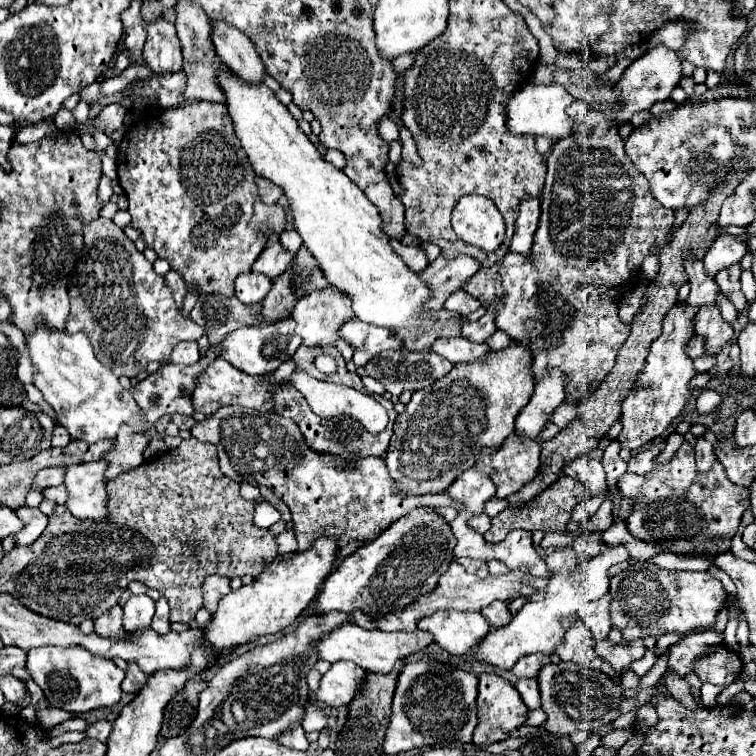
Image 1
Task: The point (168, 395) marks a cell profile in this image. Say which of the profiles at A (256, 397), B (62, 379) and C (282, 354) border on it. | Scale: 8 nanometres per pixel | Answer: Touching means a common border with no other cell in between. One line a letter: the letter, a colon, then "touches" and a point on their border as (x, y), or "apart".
A: touches (195, 384)
B: touches (141, 408)
C: touches (220, 349)

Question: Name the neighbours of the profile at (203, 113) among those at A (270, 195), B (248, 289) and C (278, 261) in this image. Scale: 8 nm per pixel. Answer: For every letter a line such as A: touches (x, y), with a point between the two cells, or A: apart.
A: touches (259, 195)
B: touches (236, 278)
C: touches (263, 249)

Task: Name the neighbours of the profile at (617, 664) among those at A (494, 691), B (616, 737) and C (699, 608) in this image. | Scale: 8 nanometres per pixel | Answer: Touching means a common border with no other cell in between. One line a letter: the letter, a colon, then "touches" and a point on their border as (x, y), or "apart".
A: apart
B: apart
C: touches (633, 641)

